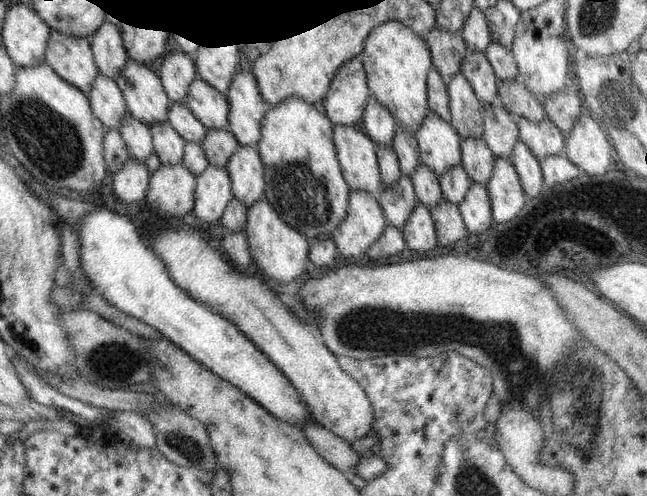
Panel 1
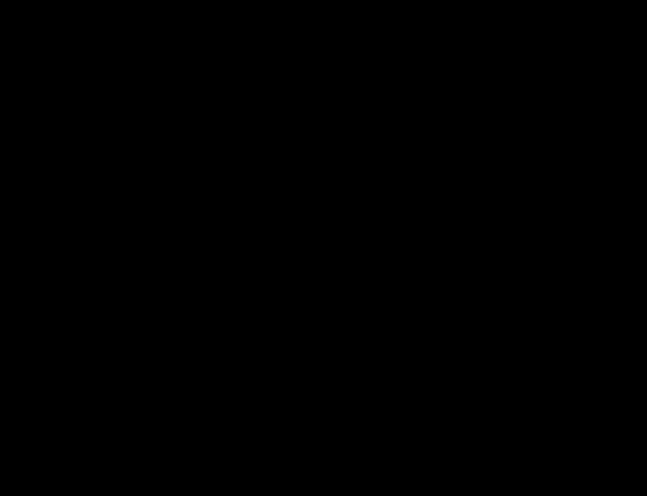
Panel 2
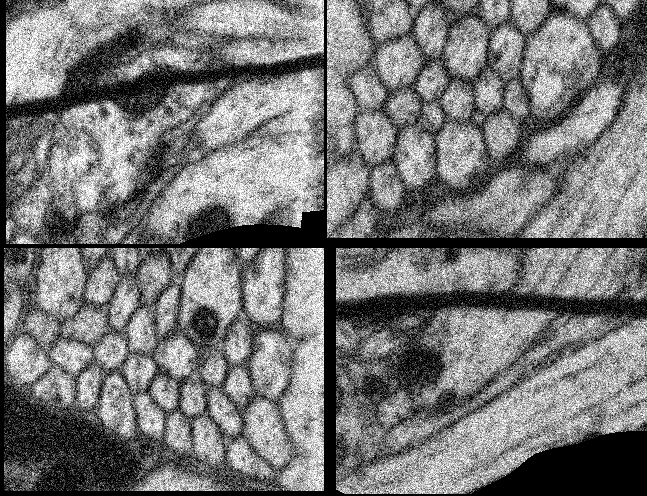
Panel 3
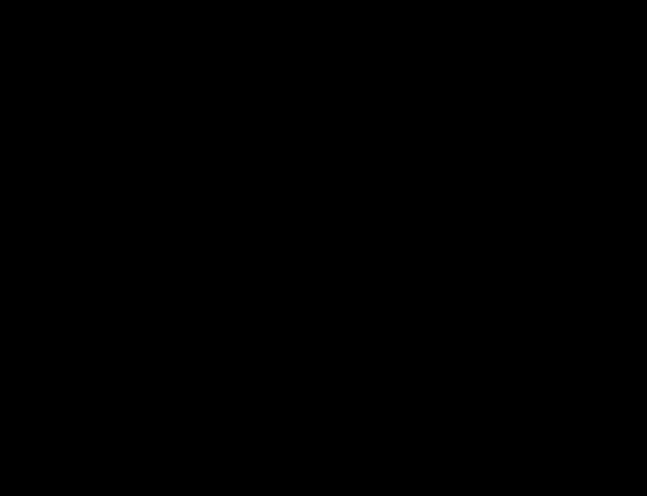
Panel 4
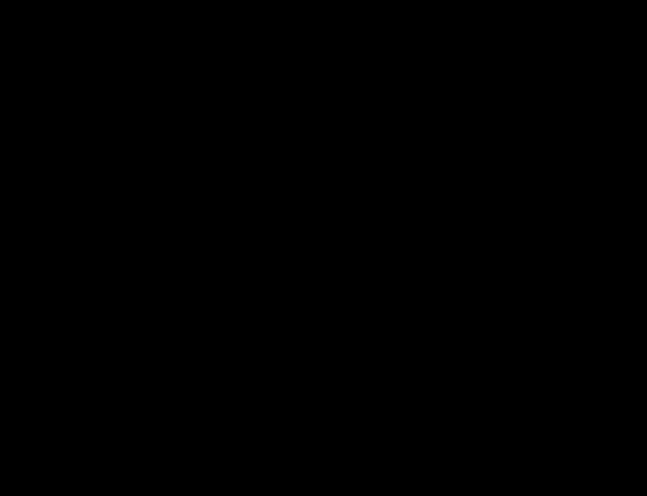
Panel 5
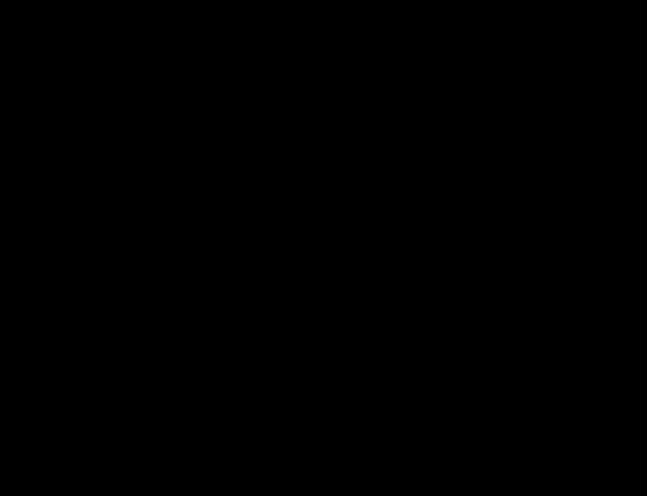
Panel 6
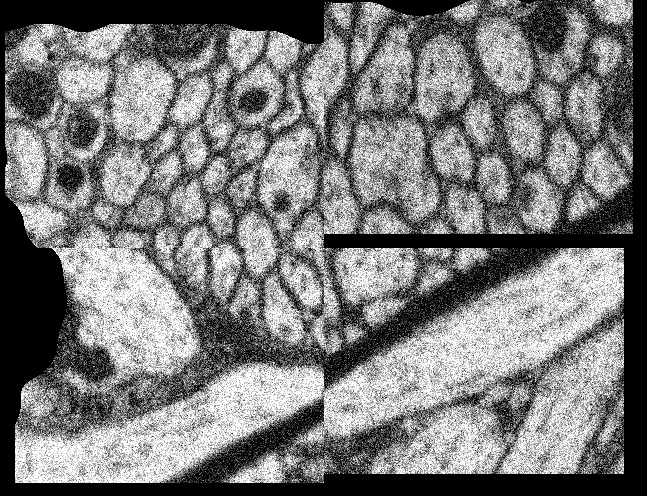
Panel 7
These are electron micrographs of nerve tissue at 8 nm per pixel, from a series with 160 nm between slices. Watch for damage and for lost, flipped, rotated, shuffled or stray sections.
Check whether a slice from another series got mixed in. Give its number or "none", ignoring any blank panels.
none

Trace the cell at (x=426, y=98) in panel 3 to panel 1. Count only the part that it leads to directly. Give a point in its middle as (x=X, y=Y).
(x=181, y=118)

